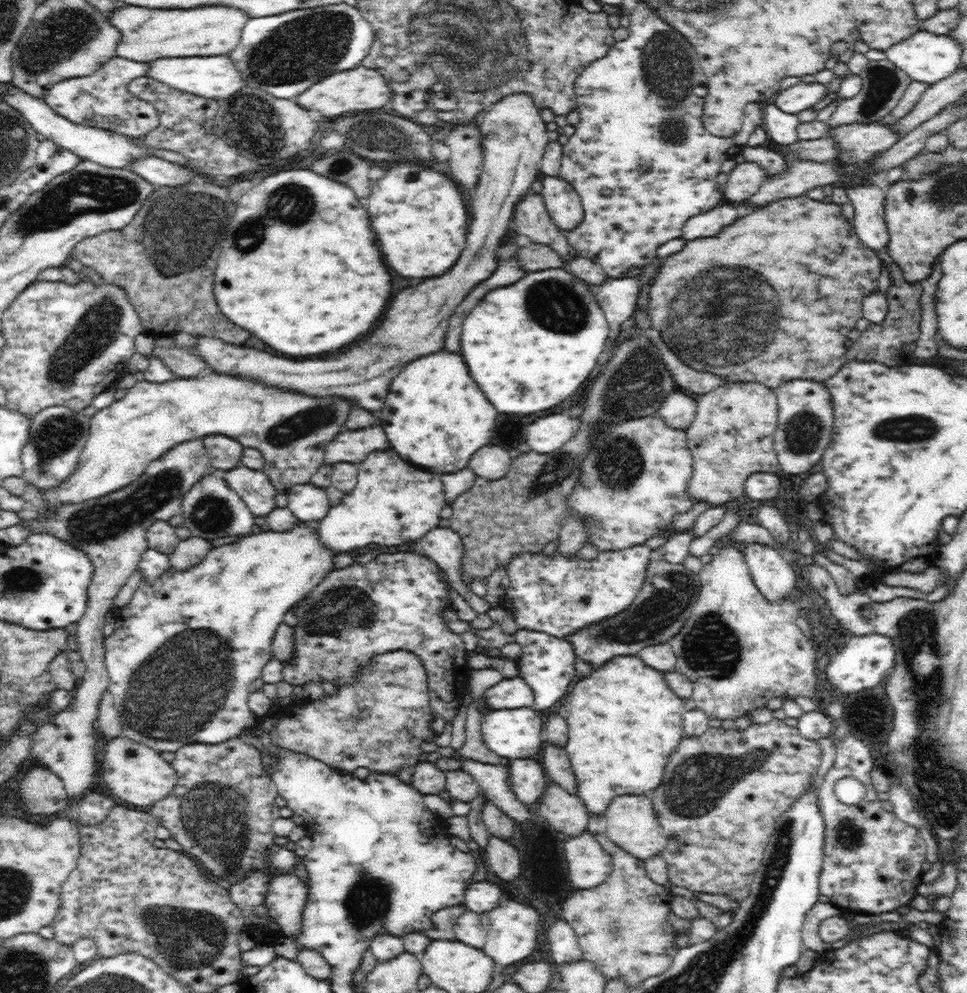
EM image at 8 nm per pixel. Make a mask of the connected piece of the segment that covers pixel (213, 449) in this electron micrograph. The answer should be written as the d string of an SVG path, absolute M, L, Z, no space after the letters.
M223 434L206 436L202 440L208 457L210 457L210 463L217 473L220 474L241 465L244 446L237 440Z

